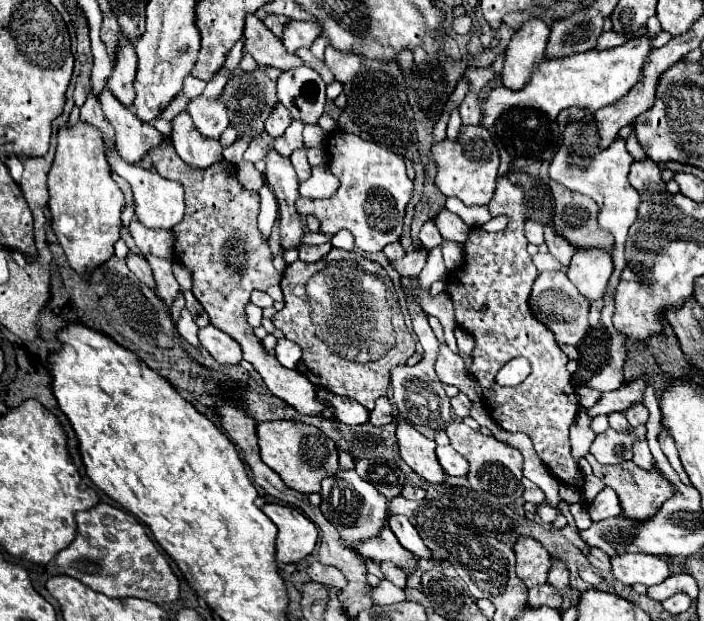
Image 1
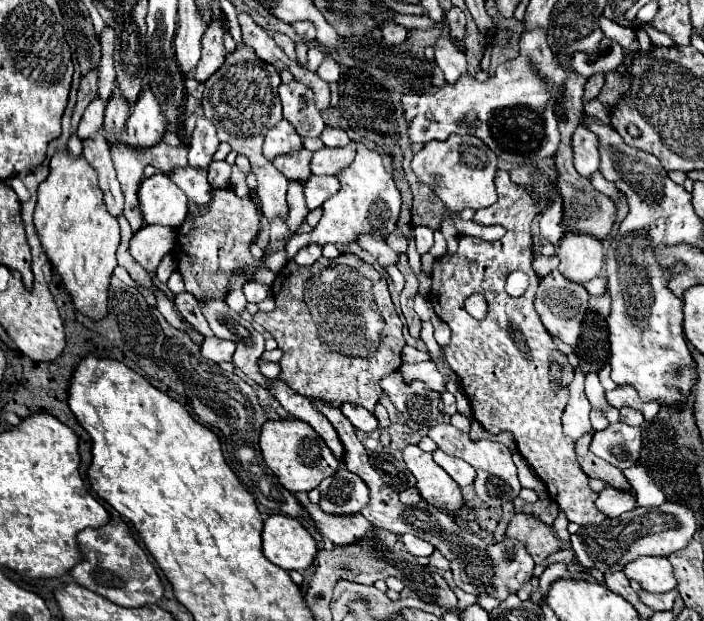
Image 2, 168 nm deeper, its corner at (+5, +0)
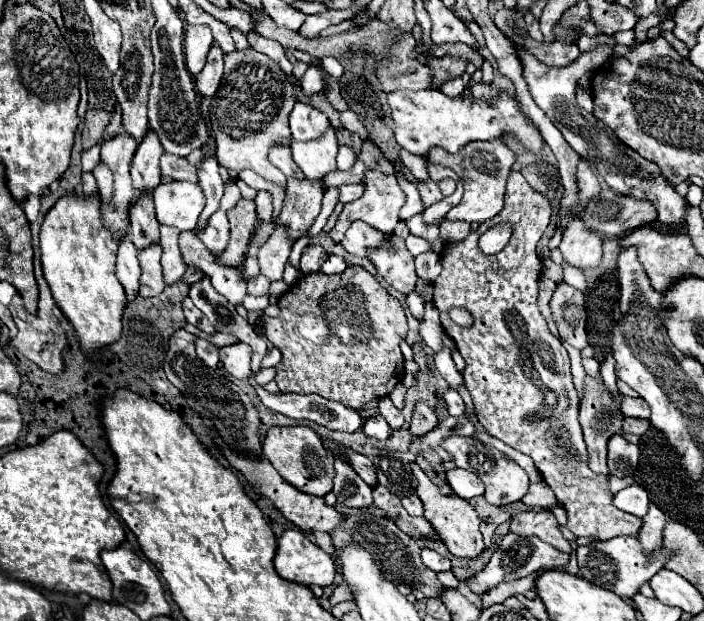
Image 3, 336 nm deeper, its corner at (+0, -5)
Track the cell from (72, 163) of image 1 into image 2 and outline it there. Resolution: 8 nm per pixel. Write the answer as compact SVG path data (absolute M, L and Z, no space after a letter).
M56 153L52 157L50 175L38 189L34 227L48 261L60 275L76 309L92 321L104 319L120 229L118 221L106 211L98 175L94 175L94 169L84 157L72 159L68 153Z

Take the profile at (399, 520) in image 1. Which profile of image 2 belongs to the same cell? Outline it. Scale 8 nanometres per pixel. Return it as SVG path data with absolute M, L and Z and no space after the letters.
M402 535L402 541L404 541L406 549L416 557L430 557L434 553L434 547L428 541L422 541L414 535Z

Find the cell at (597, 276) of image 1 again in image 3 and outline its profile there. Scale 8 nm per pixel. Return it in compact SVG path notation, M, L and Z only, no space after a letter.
M577 218L565 228L559 250L563 260L575 268L597 268L603 256L603 240Z

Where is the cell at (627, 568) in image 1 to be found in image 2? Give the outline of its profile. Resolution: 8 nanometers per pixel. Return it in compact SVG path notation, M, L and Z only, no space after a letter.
M638 557L624 567L624 575L628 579L636 579L642 589L650 593L666 593L678 585L672 565L666 557Z

